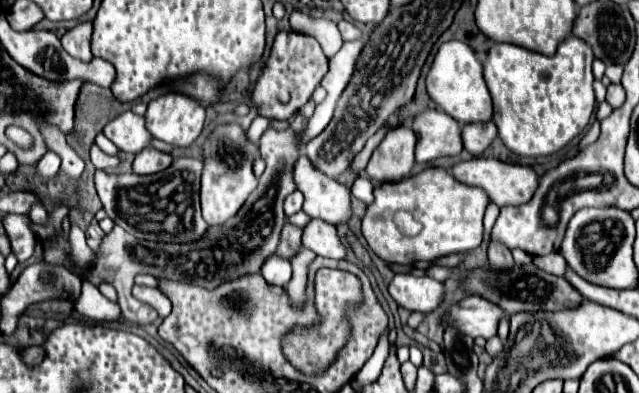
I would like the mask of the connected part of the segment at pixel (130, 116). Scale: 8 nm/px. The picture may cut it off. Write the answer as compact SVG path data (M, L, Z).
M130 110L116 116L112 122L108 122L102 132L106 134L108 140L112 140L118 146L118 150L132 152L132 154L144 150L152 138L144 126L144 118Z

